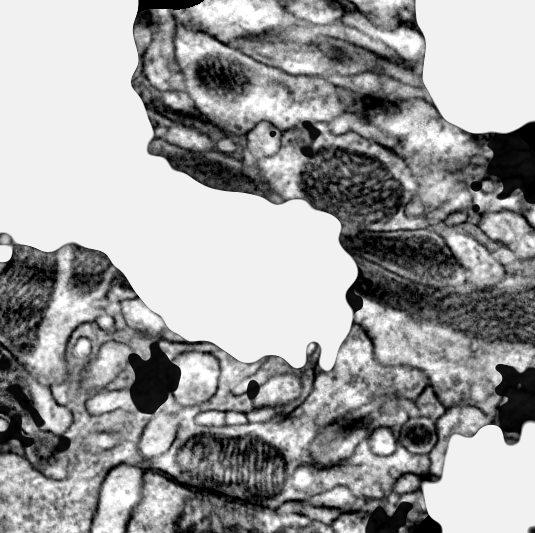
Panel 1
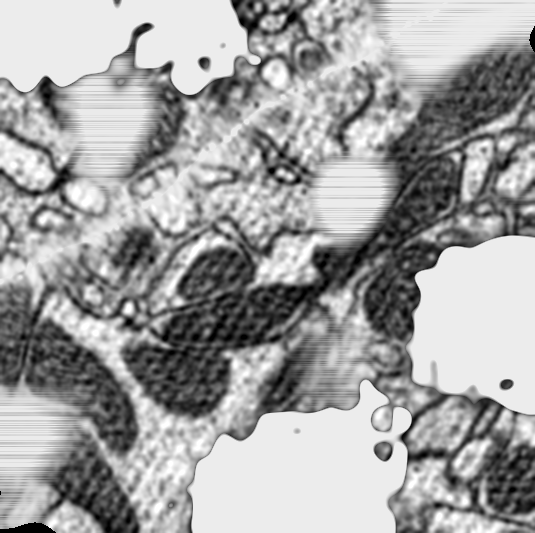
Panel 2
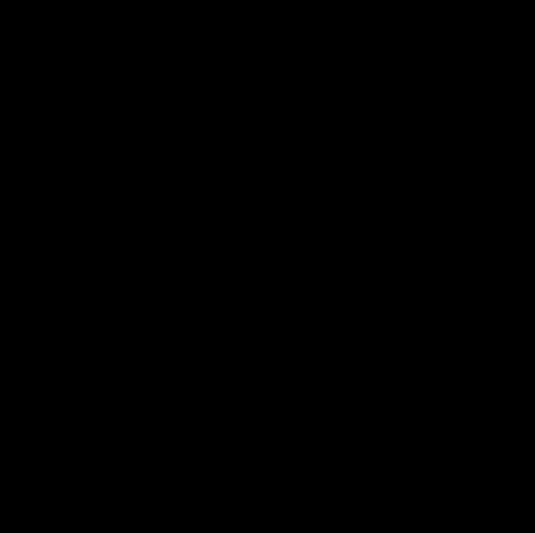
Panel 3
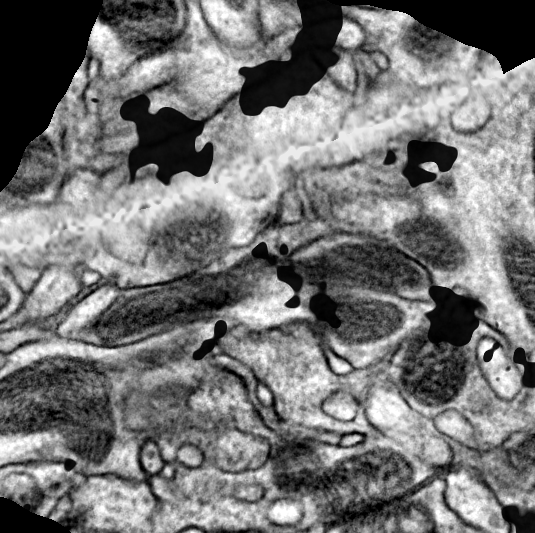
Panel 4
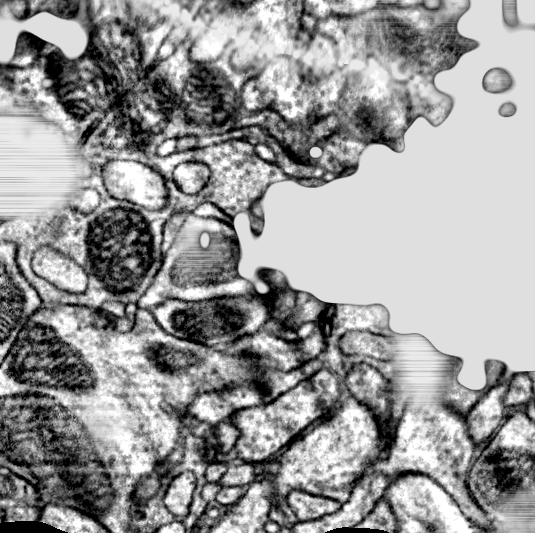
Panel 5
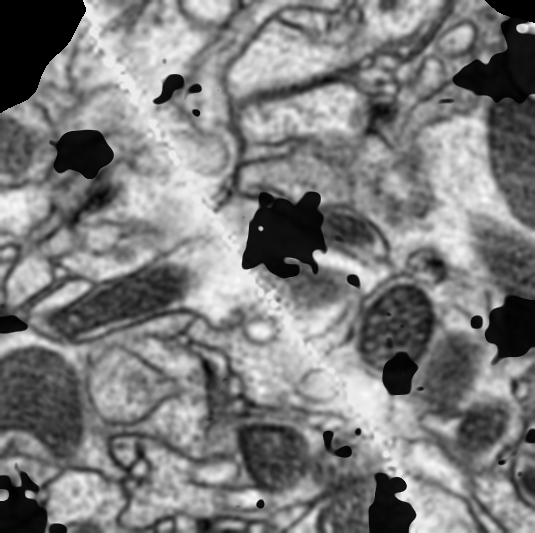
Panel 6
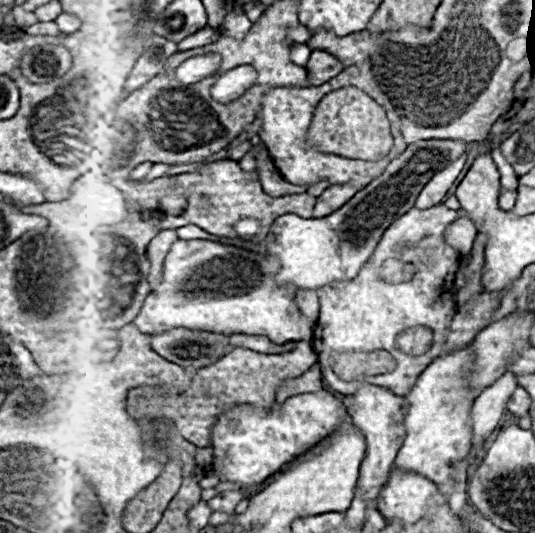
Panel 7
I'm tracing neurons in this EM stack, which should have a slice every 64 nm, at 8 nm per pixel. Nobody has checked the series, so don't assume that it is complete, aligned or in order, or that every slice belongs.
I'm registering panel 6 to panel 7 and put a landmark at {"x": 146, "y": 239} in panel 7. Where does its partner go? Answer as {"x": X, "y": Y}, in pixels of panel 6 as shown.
{"x": 343, "y": 348}

